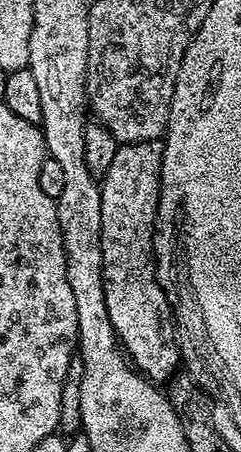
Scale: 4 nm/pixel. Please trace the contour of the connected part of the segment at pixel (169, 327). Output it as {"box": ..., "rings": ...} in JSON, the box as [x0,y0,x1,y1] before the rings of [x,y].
{"box":[99,140,182,382],"rings":[[[143,140],[133,144],[122,144],[117,147],[114,154],[114,162],[110,162],[110,170],[99,181],[100,197],[102,198],[102,270],[104,271],[104,293],[106,294],[106,314],[110,314],[110,324],[114,326],[114,332],[120,340],[120,347],[124,349],[125,356],[132,362],[133,368],[153,382],[168,382],[177,375],[182,361],[180,346],[177,343],[176,321],[173,319],[172,309],[168,305],[169,293],[160,292],[160,280],[156,277],[158,273],[158,248],[154,243],[154,229],[158,224],[158,213],[160,211],[160,171],[162,170],[162,154],[164,145],[160,140]]]}

